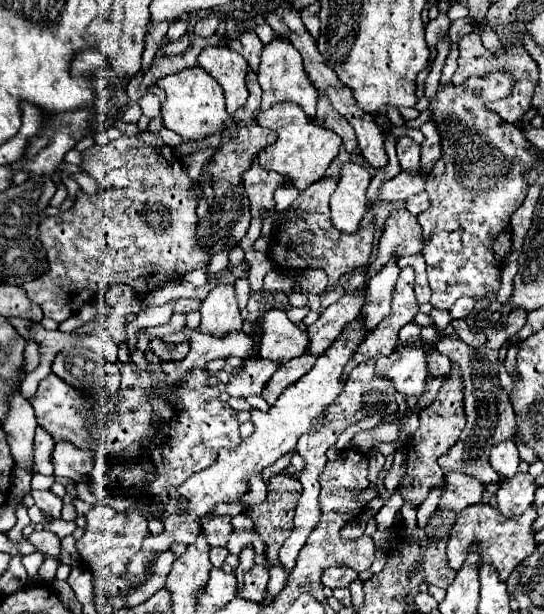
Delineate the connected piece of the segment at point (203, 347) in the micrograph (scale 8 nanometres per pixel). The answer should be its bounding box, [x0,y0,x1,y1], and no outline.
[162,326,254,382]

